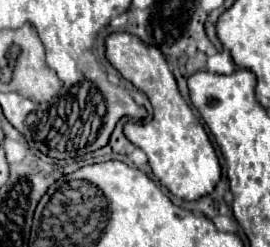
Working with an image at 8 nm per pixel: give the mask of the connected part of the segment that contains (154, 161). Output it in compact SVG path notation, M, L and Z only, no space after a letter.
M115 32L105 38L105 56L119 70L119 74L129 80L135 88L143 90L153 106L151 122L127 122L123 132L125 136L139 146L147 158L153 174L159 182L177 198L197 200L205 194L211 194L215 184L221 178L219 160L213 144L209 142L207 132L193 116L189 104L185 108L185 100L177 90L177 82L159 52L159 48L145 44L141 38L129 32Z

